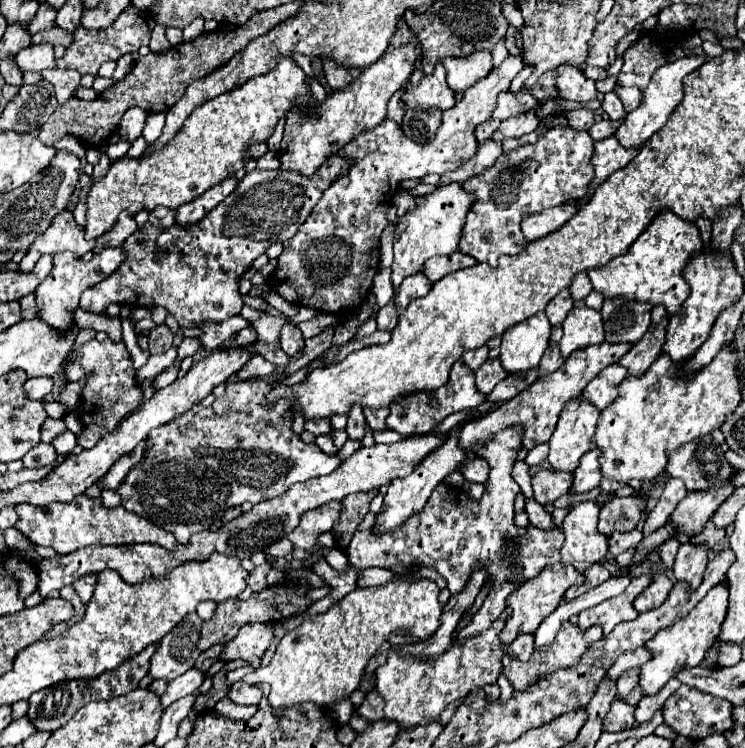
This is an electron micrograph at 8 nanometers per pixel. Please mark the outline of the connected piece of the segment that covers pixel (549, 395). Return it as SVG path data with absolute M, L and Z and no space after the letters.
M600 343L600 345L590 345L590 347L584 347L580 351L574 351L564 363L560 369L556 369L554 373L550 375L544 375L540 377L536 383L532 383L528 389L524 389L522 393L518 393L514 399L502 403L498 409L474 419L474 421L468 421L462 425L460 429L460 445L466 449L466 451L472 451L476 447L478 441L488 441L492 435L500 433L504 427L510 427L510 425L524 425L524 439L522 439L522 445L526 449L532 449L536 447L538 443L546 443L552 433L554 433L554 427L556 427L556 421L558 421L558 415L562 411L562 407L572 399L572 397L578 397L584 387L592 381L594 375L598 375L604 367L612 365L612 363L618 363L622 359L622 355L626 355L630 351L632 345L626 345L626 343Z

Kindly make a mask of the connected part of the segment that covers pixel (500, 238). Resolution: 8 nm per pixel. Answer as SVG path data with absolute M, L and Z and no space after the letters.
M568 125L550 127L540 133L536 143L520 145L510 153L502 153L500 159L484 171L484 175L476 175L476 179L468 179L464 183L464 189L474 193L478 199L468 211L460 237L460 251L476 261L490 263L492 267L496 267L500 255L522 253L528 245L520 231L522 217L586 197L594 177L590 163L592 153L592 137L586 131L574 131Z

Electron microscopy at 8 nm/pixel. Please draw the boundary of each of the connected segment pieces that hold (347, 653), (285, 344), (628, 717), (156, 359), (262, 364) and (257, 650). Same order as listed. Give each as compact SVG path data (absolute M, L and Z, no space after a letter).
M404 577L392 579L378 587L358 587L336 601L326 613L312 615L296 629L288 631L280 639L276 653L266 667L241 667L230 671L226 675L227 683L229 686L238 681L268 683L272 687L268 701L274 711L308 701L320 707L332 707L336 701L348 699L358 687L366 663L392 631L406 629L408 635L422 641L436 633L442 613L438 593L438 585L430 579L412 581Z
M286 323L280 331L280 347L286 355L296 355L302 347L304 347L304 339L302 339L302 331L296 325Z
M614 699L610 711L604 717L602 723L602 731L624 731L630 729L634 725L634 709L628 703L622 703L622 699Z
M170 347L168 351L160 353L160 355L152 355L152 357L148 359L148 363L146 363L142 369L138 369L138 371L136 371L138 381L152 379L152 377L156 377L158 373L166 371L166 369L174 363L174 359L176 359L176 347Z
M254 355L238 373L236 377L240 381L246 381L246 379L258 379L258 377L266 377L274 371L274 365L268 363L262 355Z
M250 623L240 629L240 633L228 641L220 653L220 661L244 659L252 667L260 667L260 659L272 641L272 625L270 623Z

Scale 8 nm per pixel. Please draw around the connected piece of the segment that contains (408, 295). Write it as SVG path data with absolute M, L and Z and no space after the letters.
M420 273L410 275L408 279L402 281L402 285L396 291L396 297L394 297L396 309L404 311L410 301L414 301L416 297L424 297L424 295L427 295L430 287L432 287L432 283L424 275L420 275Z

